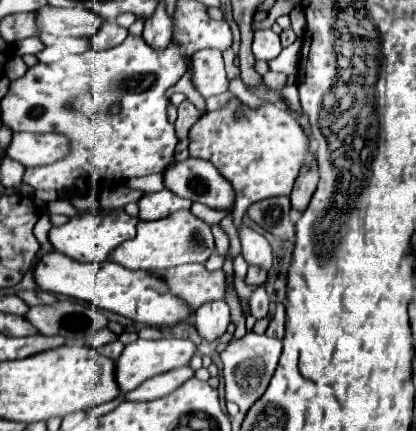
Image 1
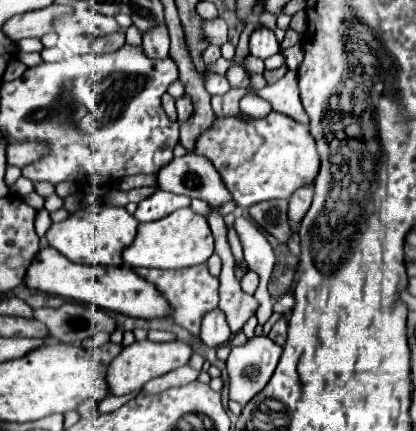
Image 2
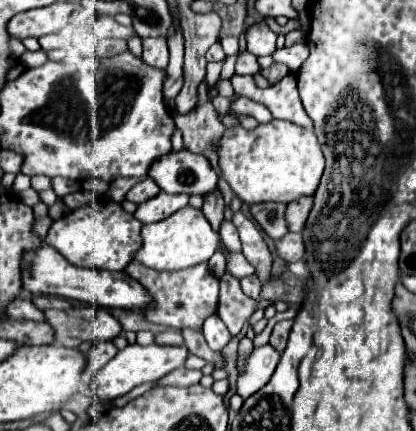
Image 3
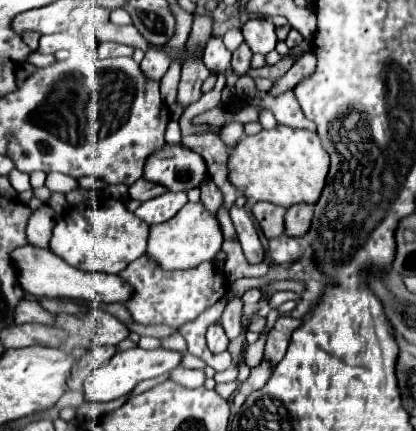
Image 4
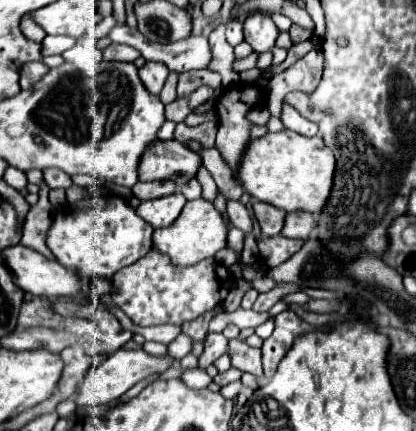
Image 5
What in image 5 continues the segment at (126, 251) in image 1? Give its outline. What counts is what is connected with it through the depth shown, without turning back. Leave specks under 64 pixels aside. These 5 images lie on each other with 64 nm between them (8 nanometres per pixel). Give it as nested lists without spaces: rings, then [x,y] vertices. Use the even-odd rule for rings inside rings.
[[[204,198],[188,200],[176,222],[168,228],[158,228],[154,230],[154,248],[160,250],[162,254],[168,254],[176,266],[192,266],[198,264],[204,258],[212,258],[218,250],[226,248],[228,240],[228,224],[224,216],[214,208],[212,202]]]

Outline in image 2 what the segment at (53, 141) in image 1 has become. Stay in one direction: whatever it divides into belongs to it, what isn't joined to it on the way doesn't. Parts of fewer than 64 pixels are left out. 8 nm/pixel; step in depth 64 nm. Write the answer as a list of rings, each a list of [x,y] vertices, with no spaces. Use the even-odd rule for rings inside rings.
[[[20,142],[20,144],[10,144],[6,148],[6,164],[8,166],[26,166],[34,160],[38,160],[40,156],[46,154],[46,146],[38,144],[38,142]]]

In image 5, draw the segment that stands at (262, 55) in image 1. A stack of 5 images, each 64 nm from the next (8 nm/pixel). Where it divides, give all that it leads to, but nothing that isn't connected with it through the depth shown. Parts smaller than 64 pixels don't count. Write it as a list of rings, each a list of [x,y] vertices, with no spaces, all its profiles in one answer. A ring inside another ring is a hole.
[[[254,12],[244,22],[244,40],[254,48],[254,52],[268,52],[272,50],[278,38],[278,28],[270,14]]]

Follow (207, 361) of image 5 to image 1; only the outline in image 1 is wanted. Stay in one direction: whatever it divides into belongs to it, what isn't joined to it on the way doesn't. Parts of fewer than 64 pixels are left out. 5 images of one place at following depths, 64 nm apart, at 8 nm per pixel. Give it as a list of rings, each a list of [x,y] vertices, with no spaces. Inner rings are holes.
[[[224,300],[208,302],[204,304],[204,308],[196,312],[196,330],[208,342],[218,340],[226,332],[228,324],[230,324],[230,308]]]

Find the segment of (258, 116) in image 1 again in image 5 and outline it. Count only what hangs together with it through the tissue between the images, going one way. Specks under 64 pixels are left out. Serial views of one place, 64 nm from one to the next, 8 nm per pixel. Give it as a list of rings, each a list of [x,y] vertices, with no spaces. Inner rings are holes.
[[[284,130],[278,134],[266,134],[264,138],[248,144],[246,154],[242,156],[238,178],[242,188],[254,200],[268,202],[286,212],[304,210],[320,214],[330,198],[334,172],[336,158],[320,136],[306,138],[292,130]]]

